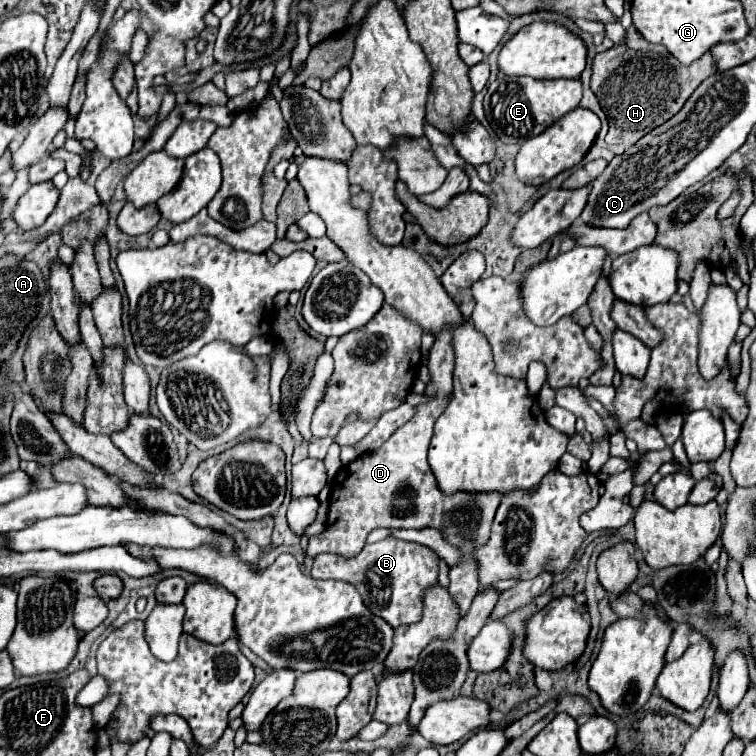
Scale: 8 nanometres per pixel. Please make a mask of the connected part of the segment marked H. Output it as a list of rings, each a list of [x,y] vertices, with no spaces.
[[[613,46],[611,50],[599,52],[593,60],[591,90],[599,98],[599,104],[609,120],[605,142],[633,146],[647,132],[673,118],[695,88],[715,72],[717,66],[711,50],[689,66],[681,64],[671,54],[661,56],[653,50],[631,50],[629,46]]]

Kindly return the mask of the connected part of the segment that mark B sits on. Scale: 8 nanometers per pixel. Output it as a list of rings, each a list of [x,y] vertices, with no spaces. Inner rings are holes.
[[[387,538],[375,544],[367,544],[357,556],[349,560],[337,560],[333,554],[319,554],[313,562],[311,576],[317,580],[343,580],[359,588],[367,608],[381,616],[393,628],[403,624],[415,624],[421,620],[425,590],[437,584],[439,556],[429,548],[405,542],[397,538]]]

